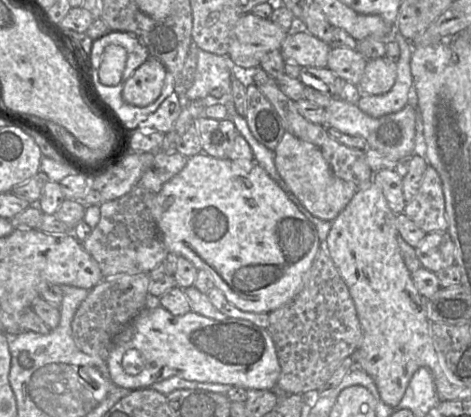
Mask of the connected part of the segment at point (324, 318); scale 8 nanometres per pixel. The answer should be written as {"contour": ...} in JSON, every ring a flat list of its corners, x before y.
{"contour":[[322,241,302,288,290,302,269,313,269,325,266,330,274,342,281,368,275,390,284,394,317,392,341,363,361,346,361,325,355,304]]}

